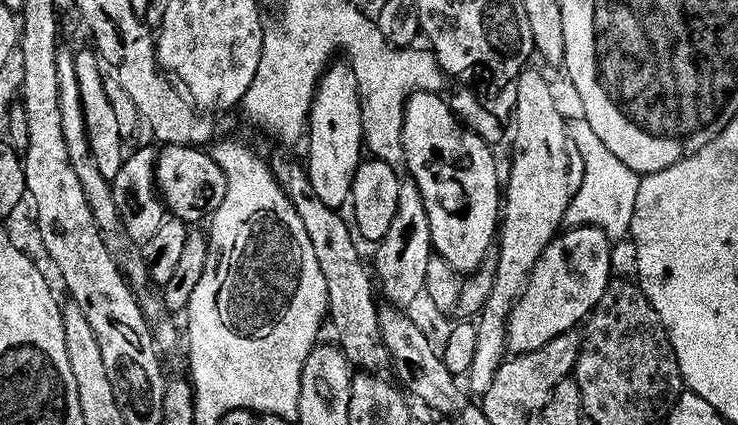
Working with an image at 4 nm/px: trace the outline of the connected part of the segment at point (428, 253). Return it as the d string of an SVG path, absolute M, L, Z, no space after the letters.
M411 178L403 181L398 195L398 212L394 217L394 224L375 250L377 252L374 276L378 281L379 291L384 291L383 299L389 305L408 309L414 298L424 291L426 266L430 266L434 255L430 218L426 214L422 194Z

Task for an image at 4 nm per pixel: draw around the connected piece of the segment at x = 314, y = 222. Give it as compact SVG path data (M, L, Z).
M284 154L276 155L270 160L272 173L282 186L291 204L298 210L306 226L306 232L313 243L314 254L325 275L328 296L329 321L333 324L338 338L338 346L347 356L347 360L355 369L368 374L378 374L391 365L390 355L383 342L379 320L379 303L376 302L376 286L371 274L362 260L356 244L357 239L349 221L340 216L339 211L332 209L319 198L310 182L307 169L290 160Z

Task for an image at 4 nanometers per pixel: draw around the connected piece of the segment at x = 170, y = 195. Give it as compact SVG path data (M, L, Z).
M167 145L159 153L156 166L156 187L163 199L165 209L175 219L189 226L200 226L226 202L226 174L222 166L207 151L199 147Z

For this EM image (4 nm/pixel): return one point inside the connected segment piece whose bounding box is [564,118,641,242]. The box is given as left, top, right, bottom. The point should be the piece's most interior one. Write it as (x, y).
(606, 199)

